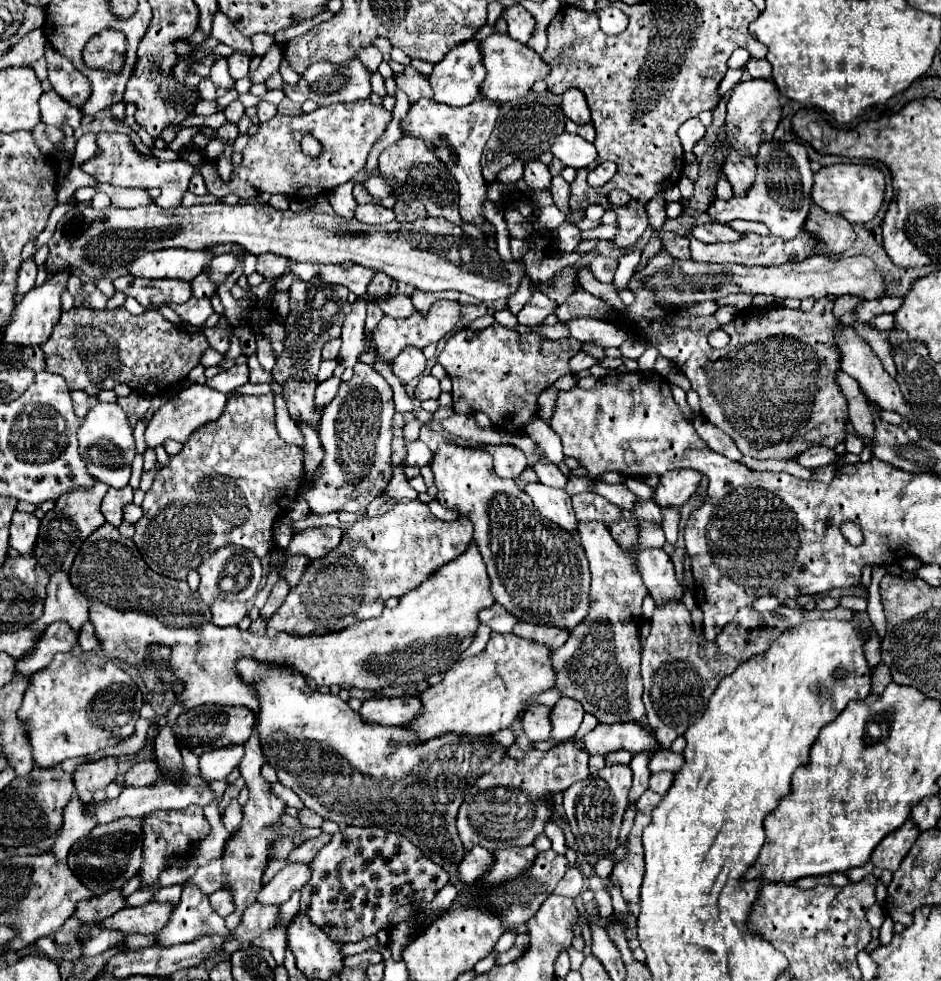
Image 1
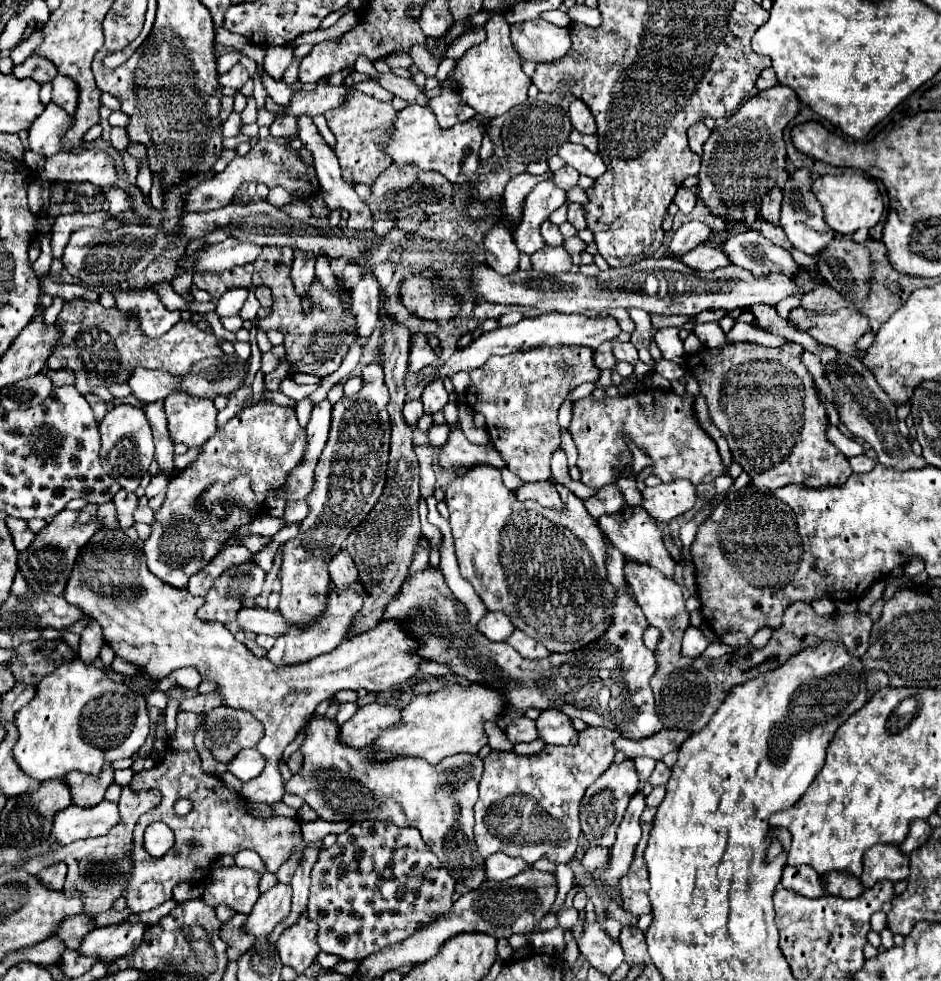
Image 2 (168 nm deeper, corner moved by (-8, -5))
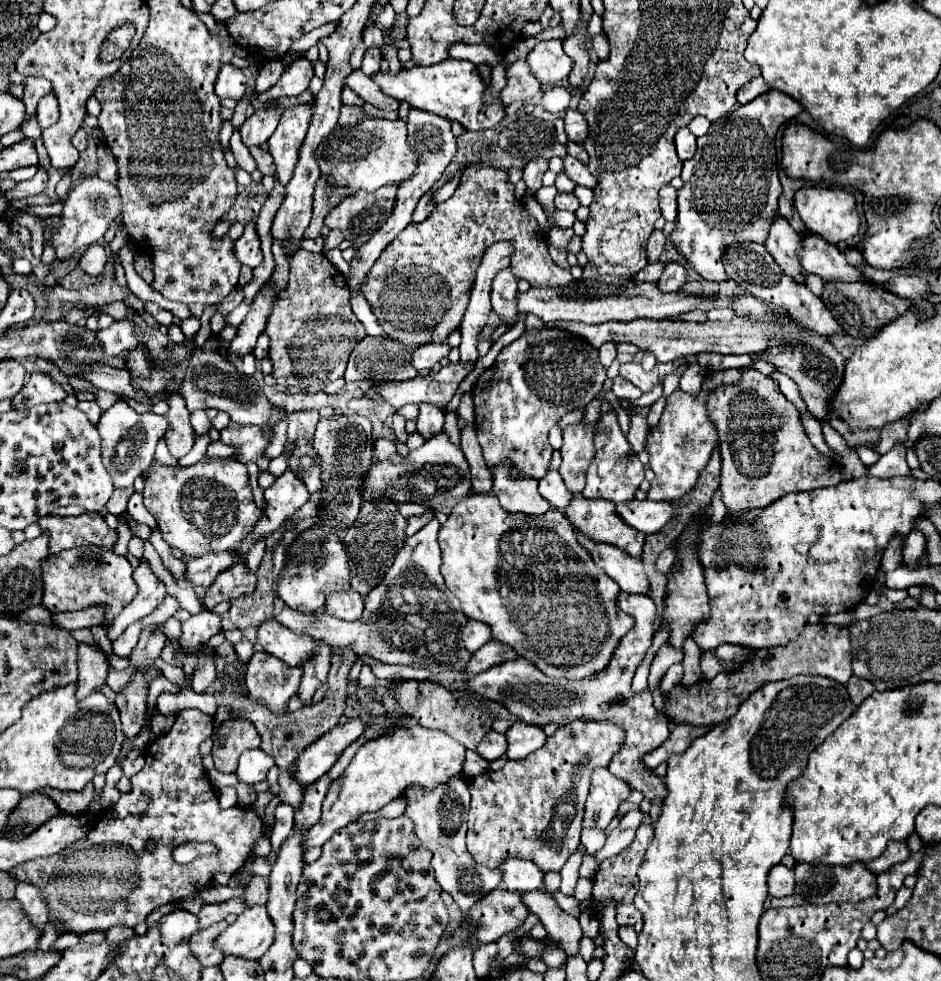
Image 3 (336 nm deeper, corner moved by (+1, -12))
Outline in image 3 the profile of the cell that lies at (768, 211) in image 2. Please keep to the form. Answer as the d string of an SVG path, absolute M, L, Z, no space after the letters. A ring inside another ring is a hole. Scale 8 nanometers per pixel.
M777 215L771 223L769 229L769 237L765 241L765 249L775 257L777 265L793 279L797 279L799 283L803 283L803 275L801 275L801 265L799 259L795 257L795 249L799 247L799 233L789 225L787 219L783 219L781 215Z

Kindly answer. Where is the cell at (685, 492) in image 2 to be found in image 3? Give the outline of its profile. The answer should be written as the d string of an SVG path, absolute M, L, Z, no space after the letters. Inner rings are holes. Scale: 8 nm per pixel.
M631 499L617 505L617 513L623 517L627 525L643 533L657 533L667 525L673 517L673 503L671 501L653 501L653 499Z

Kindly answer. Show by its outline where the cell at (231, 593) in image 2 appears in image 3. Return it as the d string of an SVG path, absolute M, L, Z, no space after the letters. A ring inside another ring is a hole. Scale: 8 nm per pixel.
M203 609L201 613L191 615L183 623L183 633L179 643L187 651L197 651L199 645L207 643L217 633L221 633L221 615L217 615L215 611Z

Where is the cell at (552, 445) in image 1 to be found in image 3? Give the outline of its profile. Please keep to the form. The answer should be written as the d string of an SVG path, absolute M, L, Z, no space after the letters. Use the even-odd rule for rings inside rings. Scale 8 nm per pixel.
M549 471L541 481L539 481L539 493L553 505L559 507L561 511L571 503L571 491L565 487L561 475L557 471Z

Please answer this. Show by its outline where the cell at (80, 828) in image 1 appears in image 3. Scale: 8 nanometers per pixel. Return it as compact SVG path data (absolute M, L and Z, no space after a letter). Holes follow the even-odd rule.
M23 881L23 883L17 883L15 897L23 905L23 911L27 913L29 921L43 931L45 923L49 921L49 911L47 911L47 899L41 895L41 889L35 883Z

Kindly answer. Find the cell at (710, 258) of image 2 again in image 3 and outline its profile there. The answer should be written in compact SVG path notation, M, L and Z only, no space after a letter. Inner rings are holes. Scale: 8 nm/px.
M667 263L663 277L659 279L659 285L663 285L663 289L679 289L687 283L687 271L683 265L679 263Z

